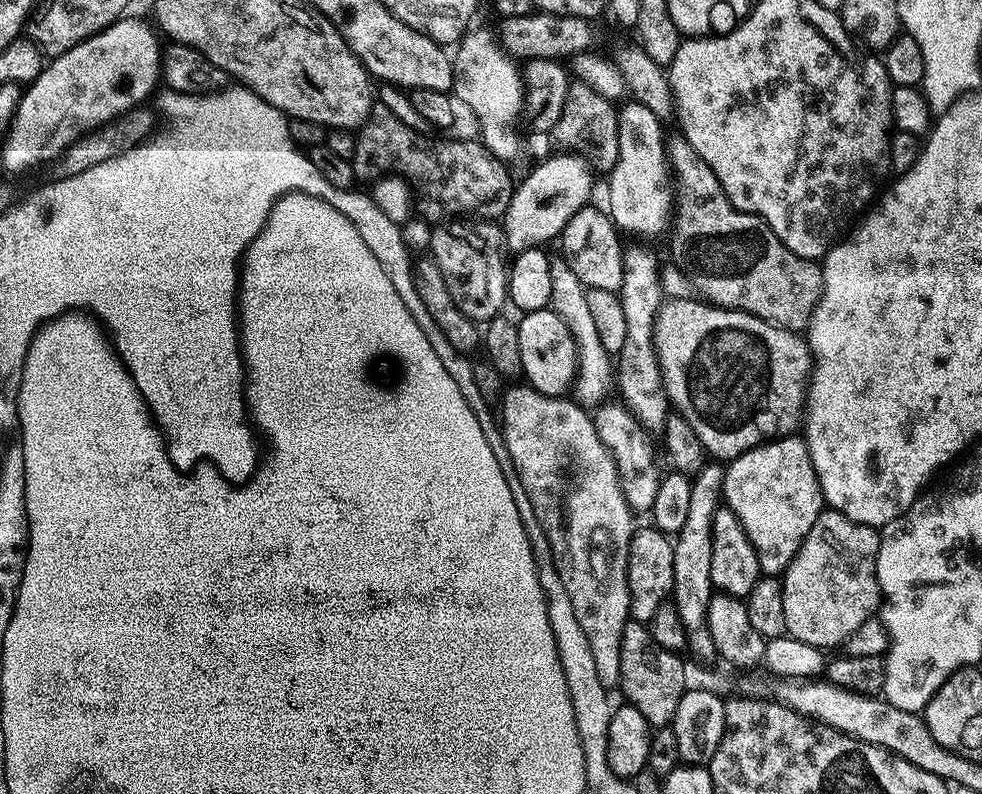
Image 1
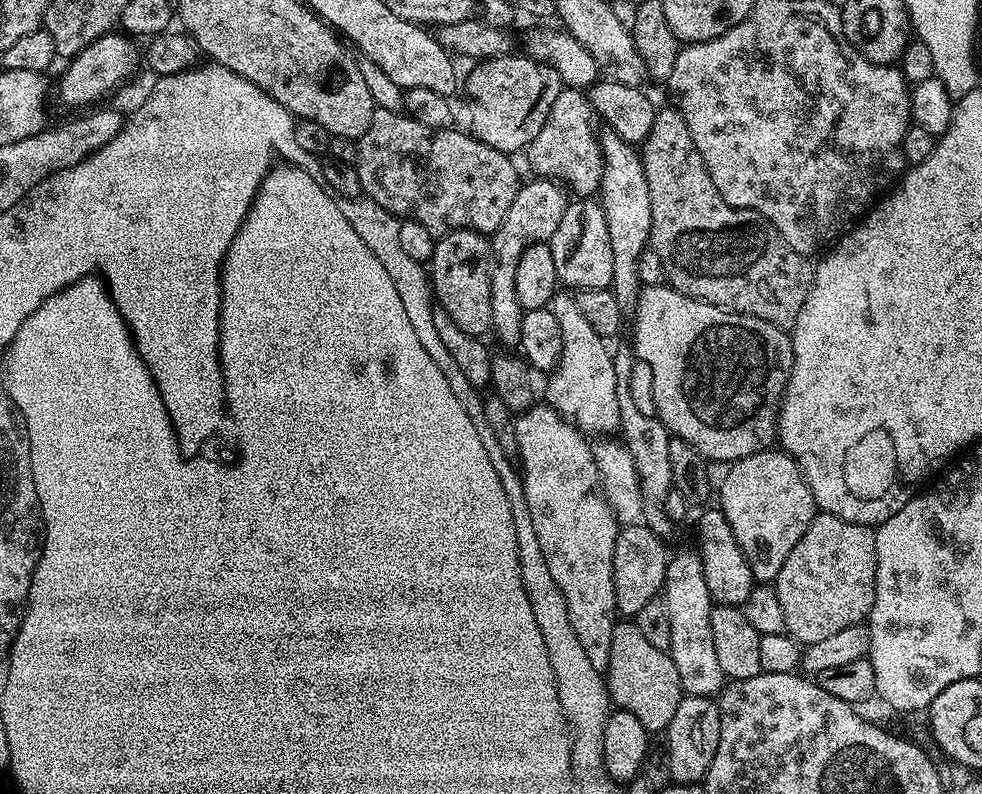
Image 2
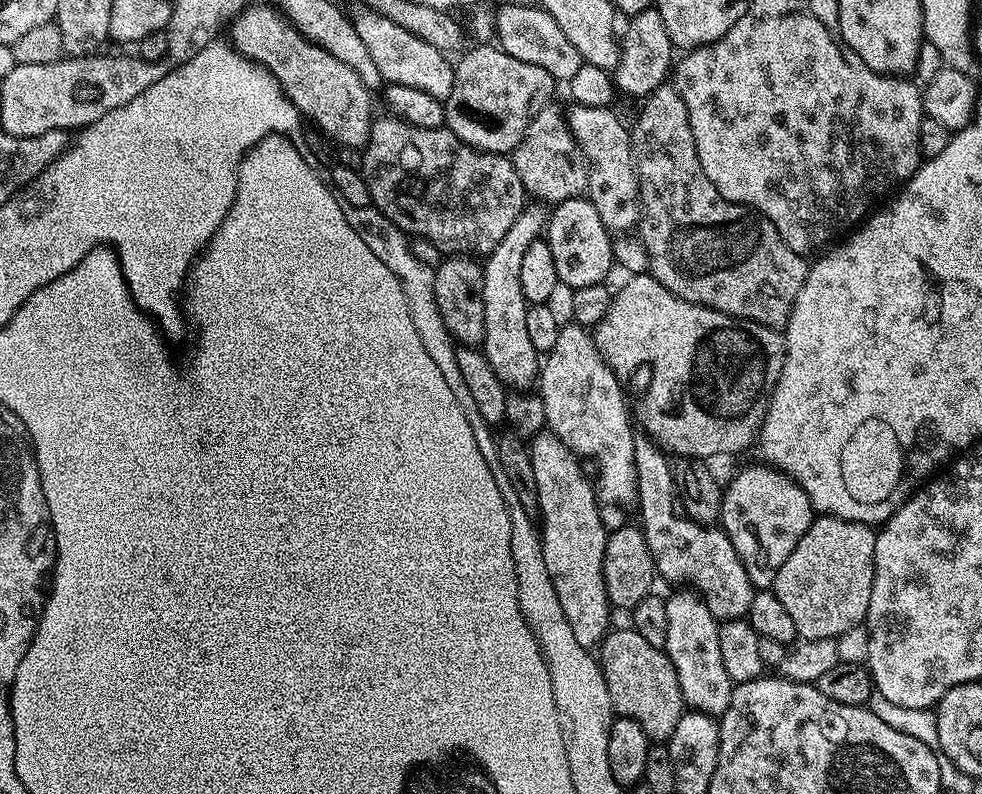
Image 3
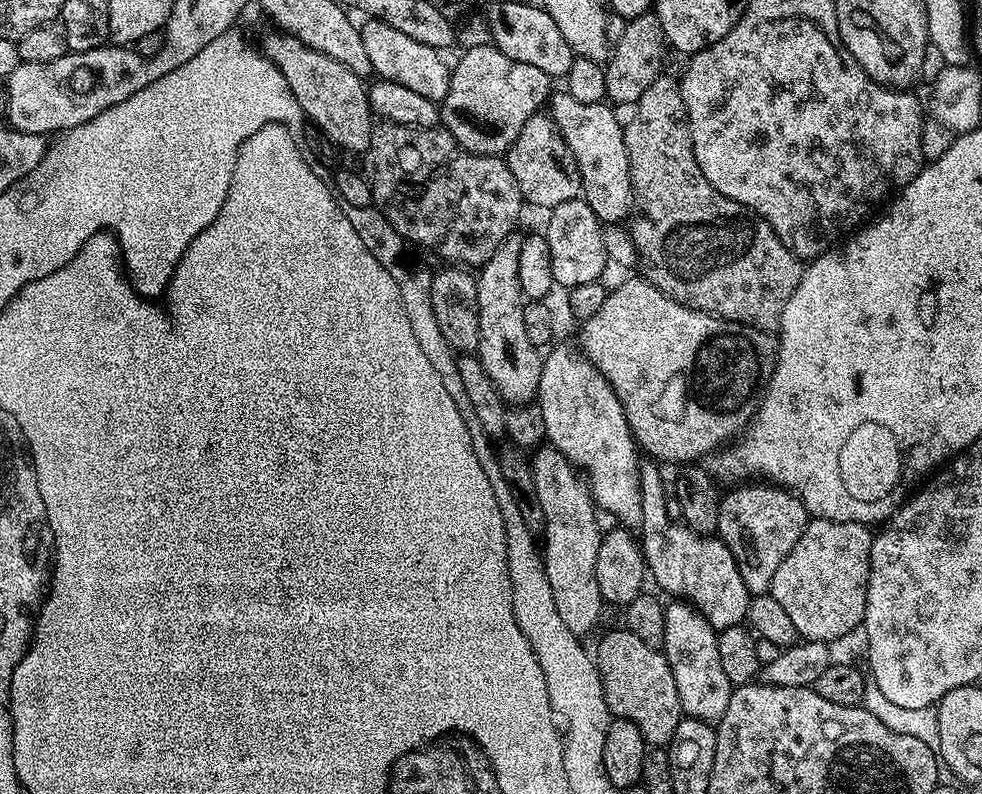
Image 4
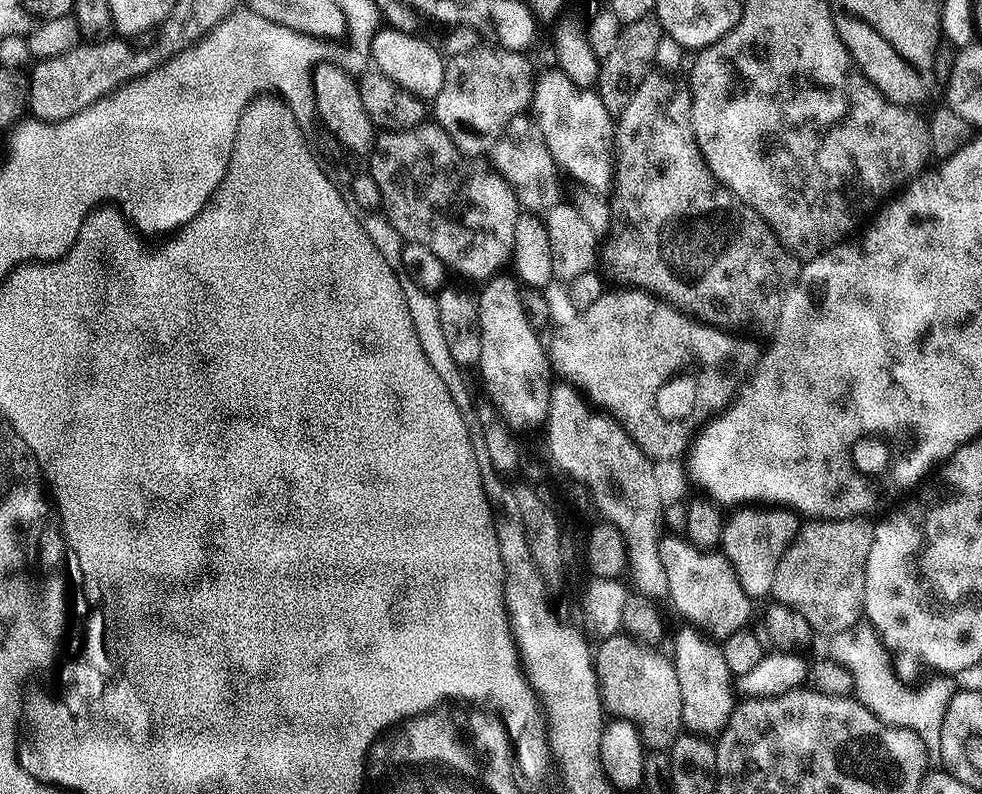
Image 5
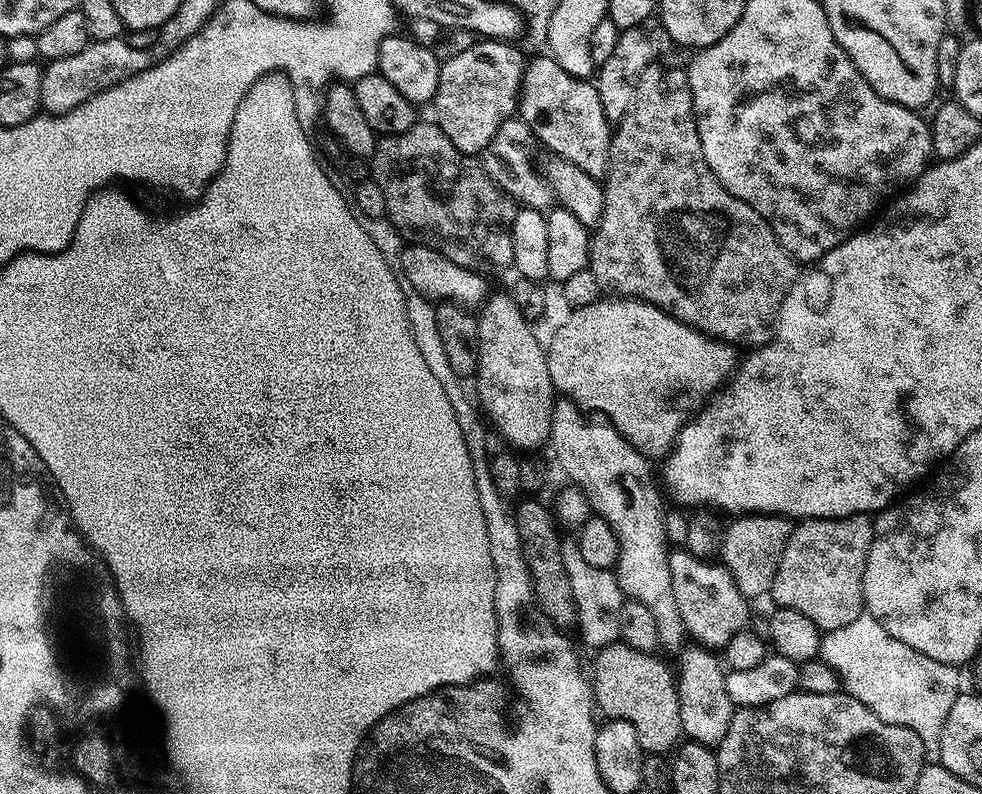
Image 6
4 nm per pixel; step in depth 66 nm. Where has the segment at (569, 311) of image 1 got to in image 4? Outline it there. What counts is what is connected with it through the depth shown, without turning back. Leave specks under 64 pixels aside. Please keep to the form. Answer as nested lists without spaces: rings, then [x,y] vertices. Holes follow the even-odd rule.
[[[575,343],[560,344],[547,349],[542,360],[542,374],[538,382],[536,400],[542,410],[542,422],[546,426],[546,440],[558,449],[586,477],[590,485],[592,499],[597,505],[610,510],[624,526],[639,525],[642,514],[642,494],[640,493],[641,457],[636,457],[638,445],[626,422],[622,402],[610,386],[610,382],[588,361],[583,351]]]

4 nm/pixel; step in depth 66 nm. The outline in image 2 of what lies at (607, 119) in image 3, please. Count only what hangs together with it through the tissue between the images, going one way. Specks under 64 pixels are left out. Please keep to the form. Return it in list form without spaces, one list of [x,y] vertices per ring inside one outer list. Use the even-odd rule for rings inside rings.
[[[611,130],[599,133],[600,149],[604,155],[604,169],[598,189],[598,203],[606,214],[606,226],[610,230],[610,250],[614,250],[614,278],[612,292],[618,298],[618,306],[635,309],[640,301],[642,283],[639,264],[652,239],[652,203],[650,186],[646,182],[641,153]]]

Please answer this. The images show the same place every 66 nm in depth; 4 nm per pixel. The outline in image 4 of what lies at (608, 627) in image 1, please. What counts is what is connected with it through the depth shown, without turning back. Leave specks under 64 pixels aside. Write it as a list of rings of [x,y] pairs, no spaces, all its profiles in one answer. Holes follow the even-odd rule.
[[[540,446],[535,449],[534,455],[531,457],[530,463],[538,502],[542,506],[542,514],[544,515],[542,555],[546,566],[546,578],[550,578],[550,590],[554,594],[554,606],[558,606],[558,614],[562,618],[562,623],[570,629],[570,634],[584,638],[587,637],[587,632],[595,630],[600,615],[603,614],[604,608],[606,609],[606,602],[602,599],[598,590],[598,574],[596,573],[598,546],[602,535],[596,521],[598,505],[592,499],[589,485],[582,479],[581,473],[569,464],[567,458],[558,449],[551,446]]]

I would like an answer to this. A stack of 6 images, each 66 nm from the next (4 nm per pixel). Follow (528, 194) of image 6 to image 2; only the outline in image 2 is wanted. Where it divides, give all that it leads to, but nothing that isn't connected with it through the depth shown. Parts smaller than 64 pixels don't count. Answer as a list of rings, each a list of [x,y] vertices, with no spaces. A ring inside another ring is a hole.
[[[561,87],[558,98],[554,98],[554,106],[550,106],[546,126],[538,130],[538,138],[534,138],[526,149],[528,164],[536,171],[533,173],[537,177],[554,180],[567,186],[573,193],[576,191],[577,197],[591,197],[600,187],[600,178],[604,169],[604,155],[600,149],[597,129],[592,129],[592,120],[594,121],[594,109],[588,101],[587,91]]]

